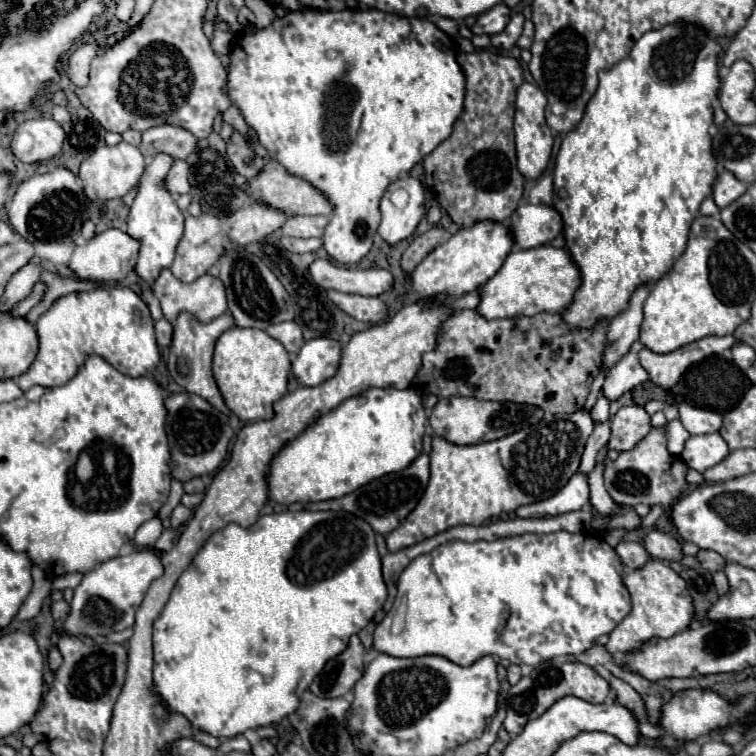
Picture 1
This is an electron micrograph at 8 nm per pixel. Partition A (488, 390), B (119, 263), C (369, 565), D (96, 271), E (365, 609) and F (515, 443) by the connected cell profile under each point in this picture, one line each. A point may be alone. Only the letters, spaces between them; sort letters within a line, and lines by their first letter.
A
B D
C E
F

